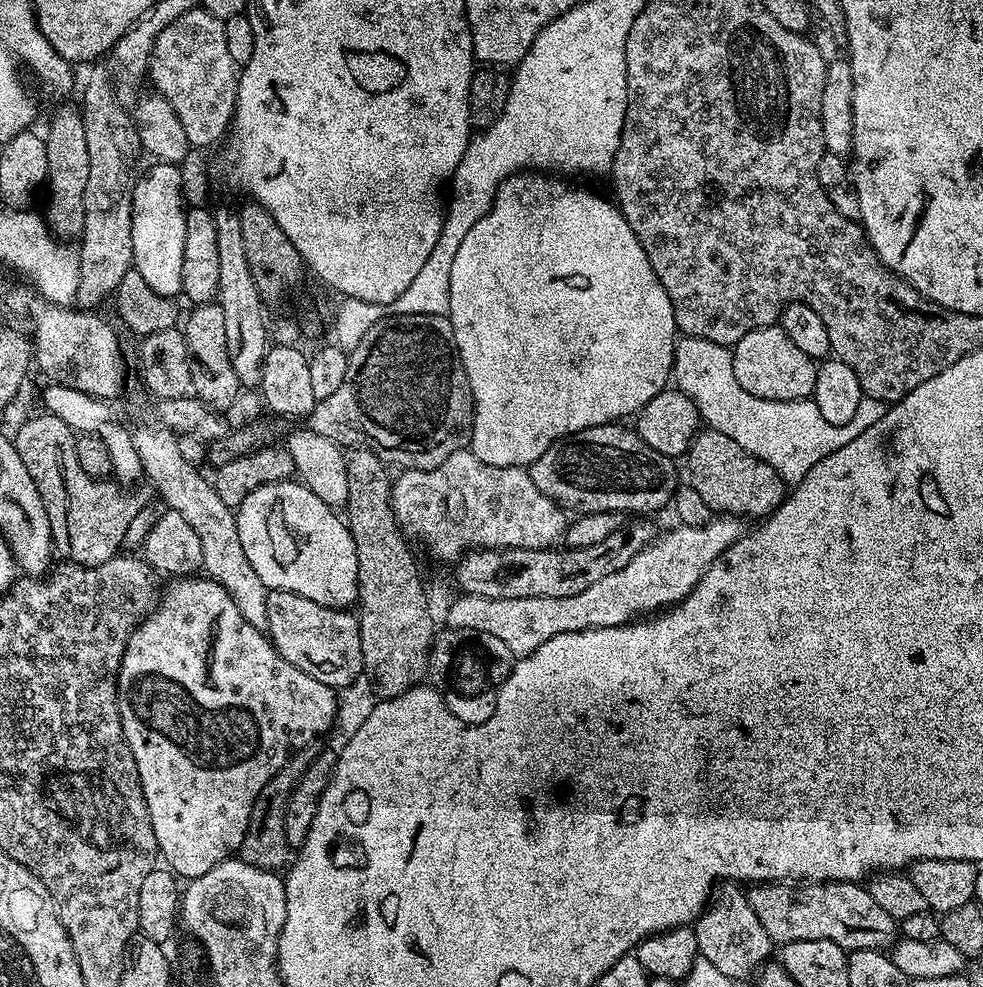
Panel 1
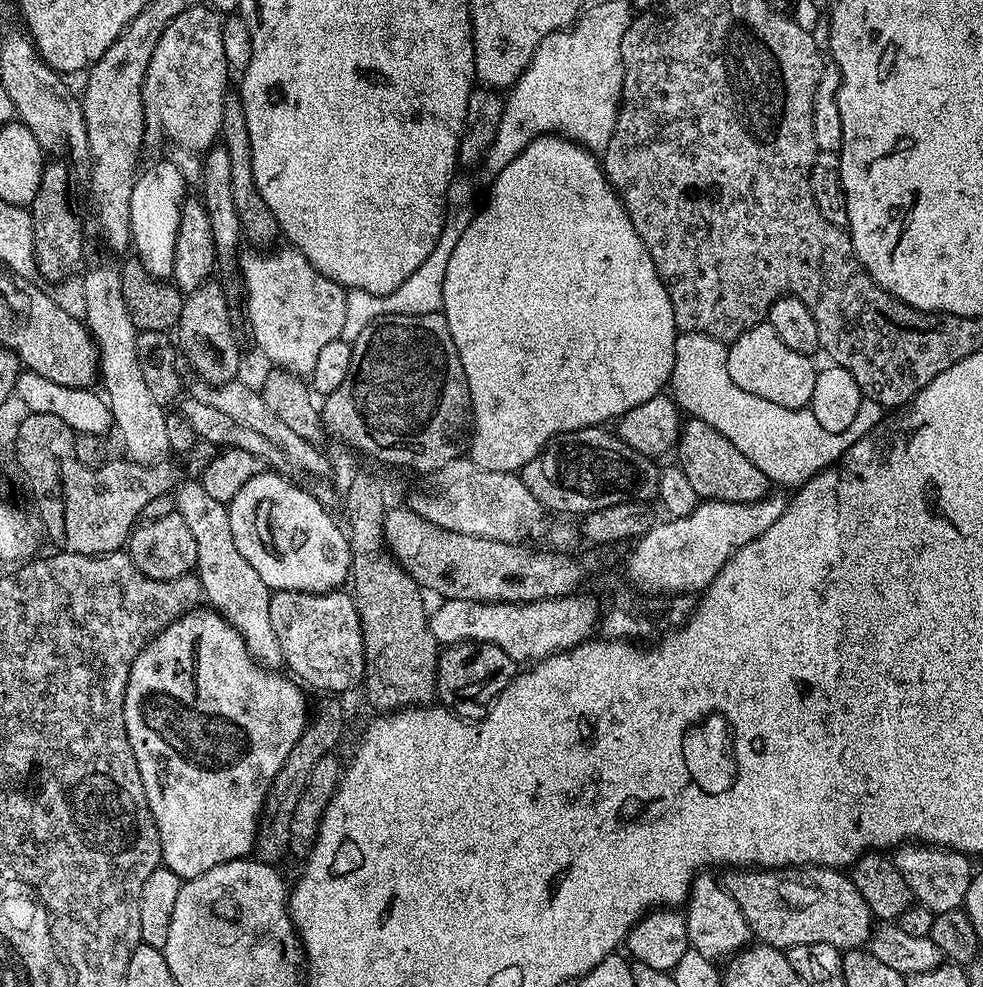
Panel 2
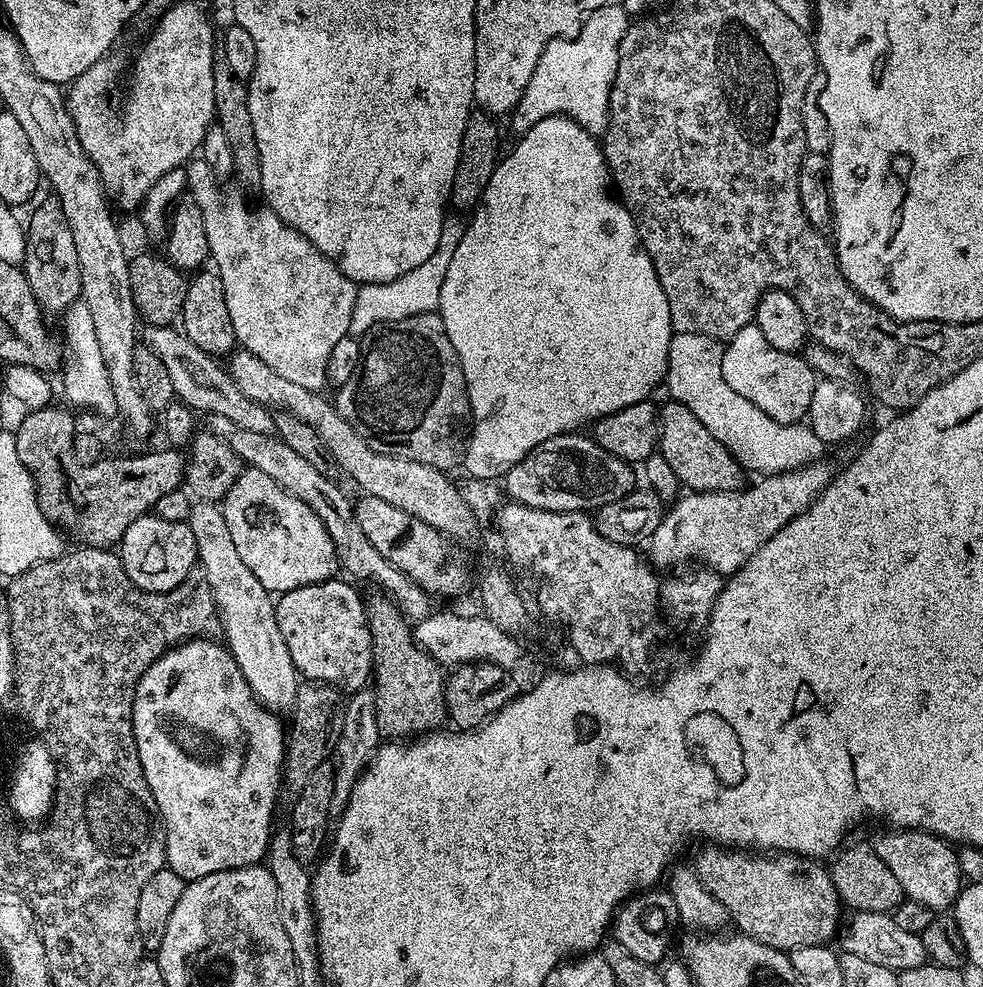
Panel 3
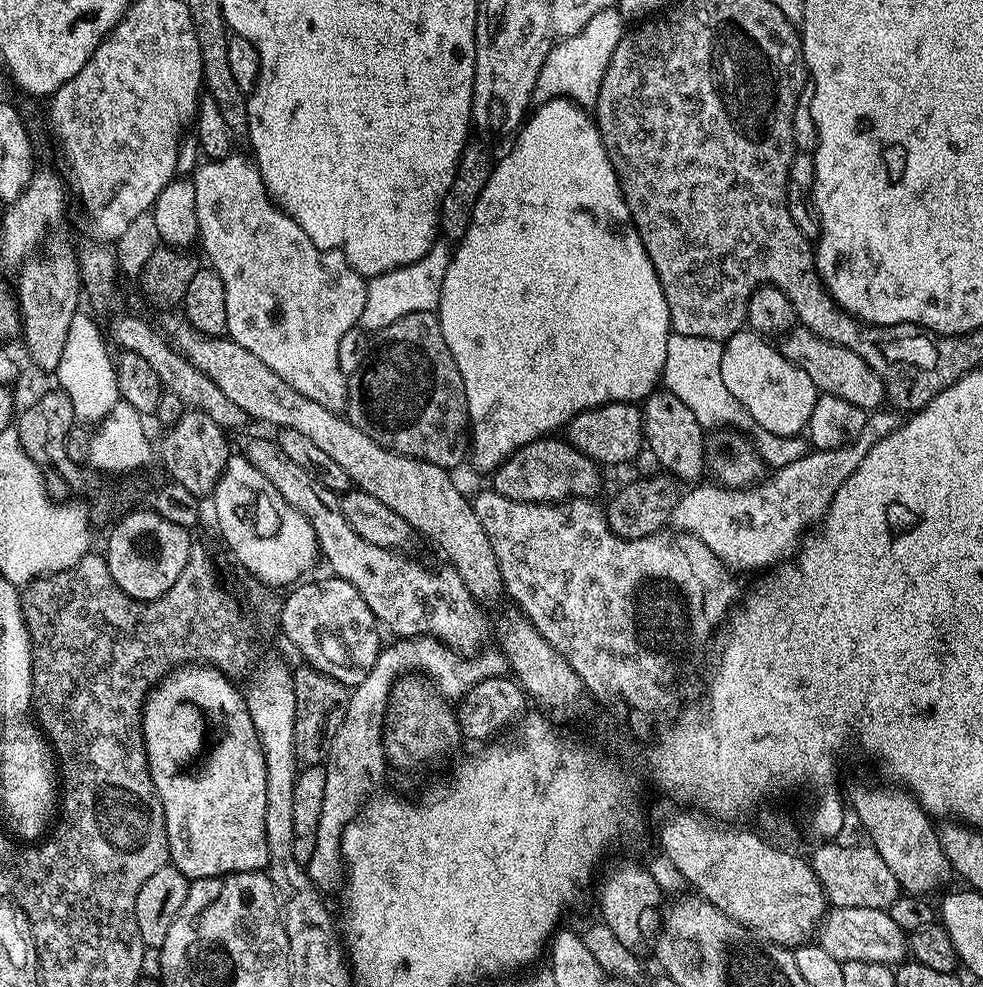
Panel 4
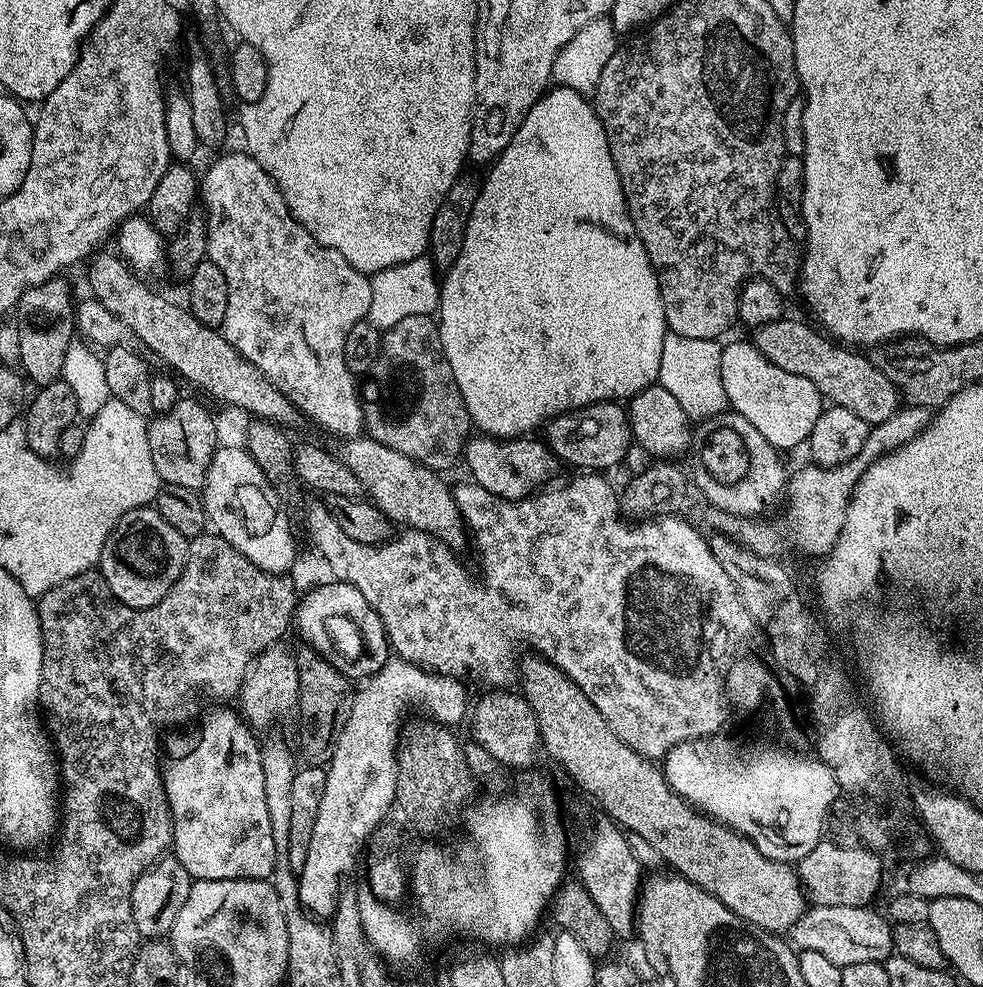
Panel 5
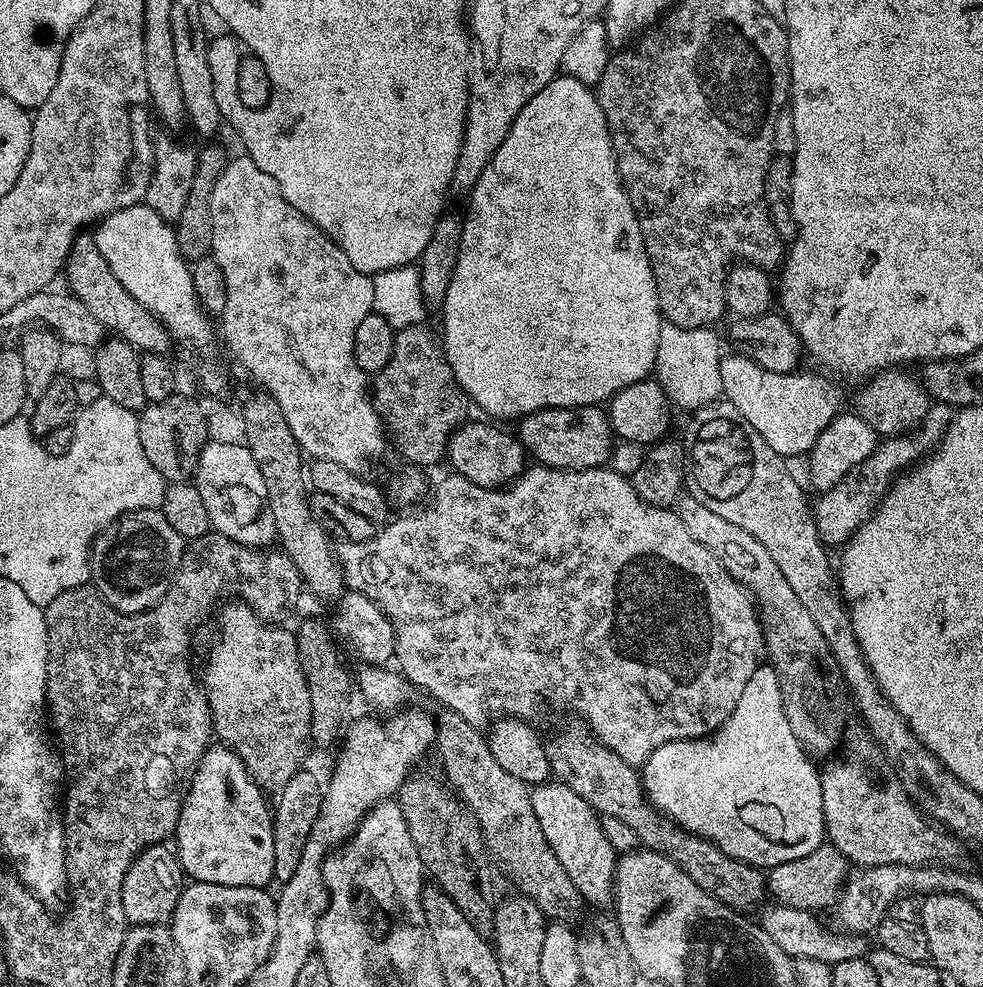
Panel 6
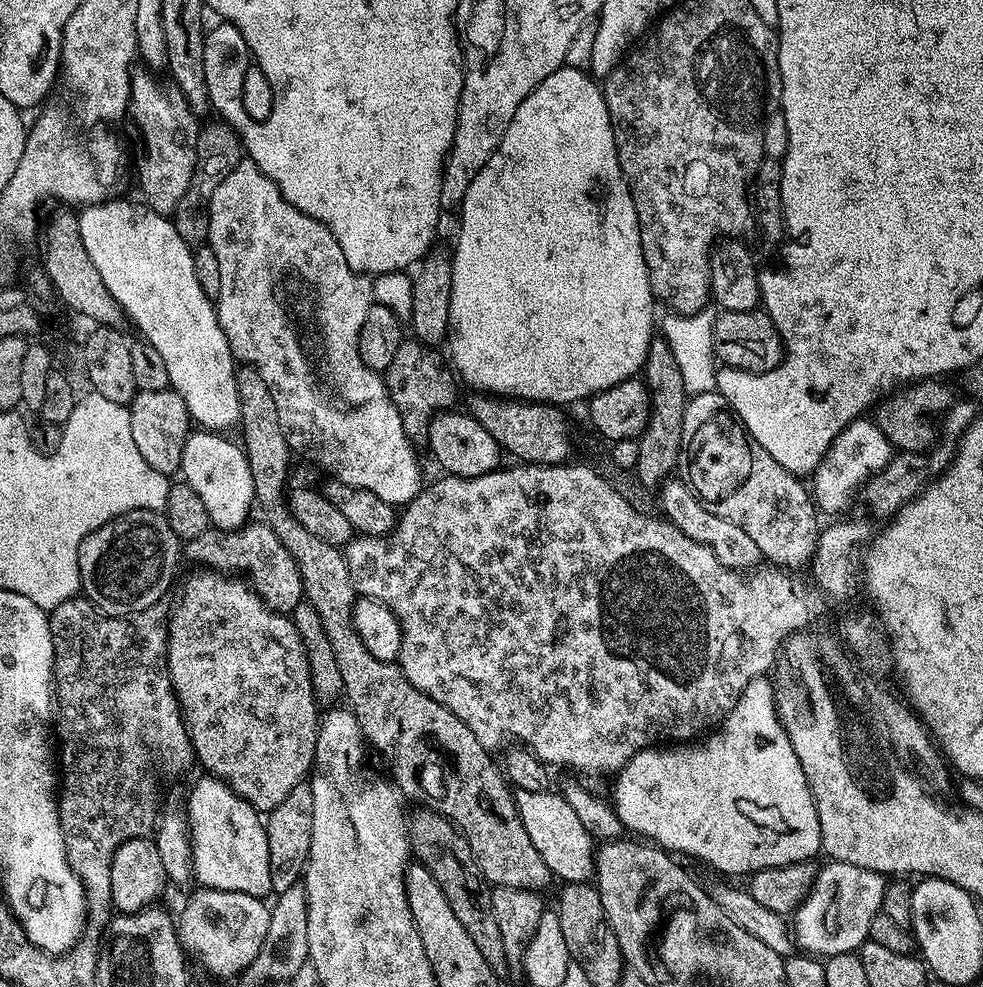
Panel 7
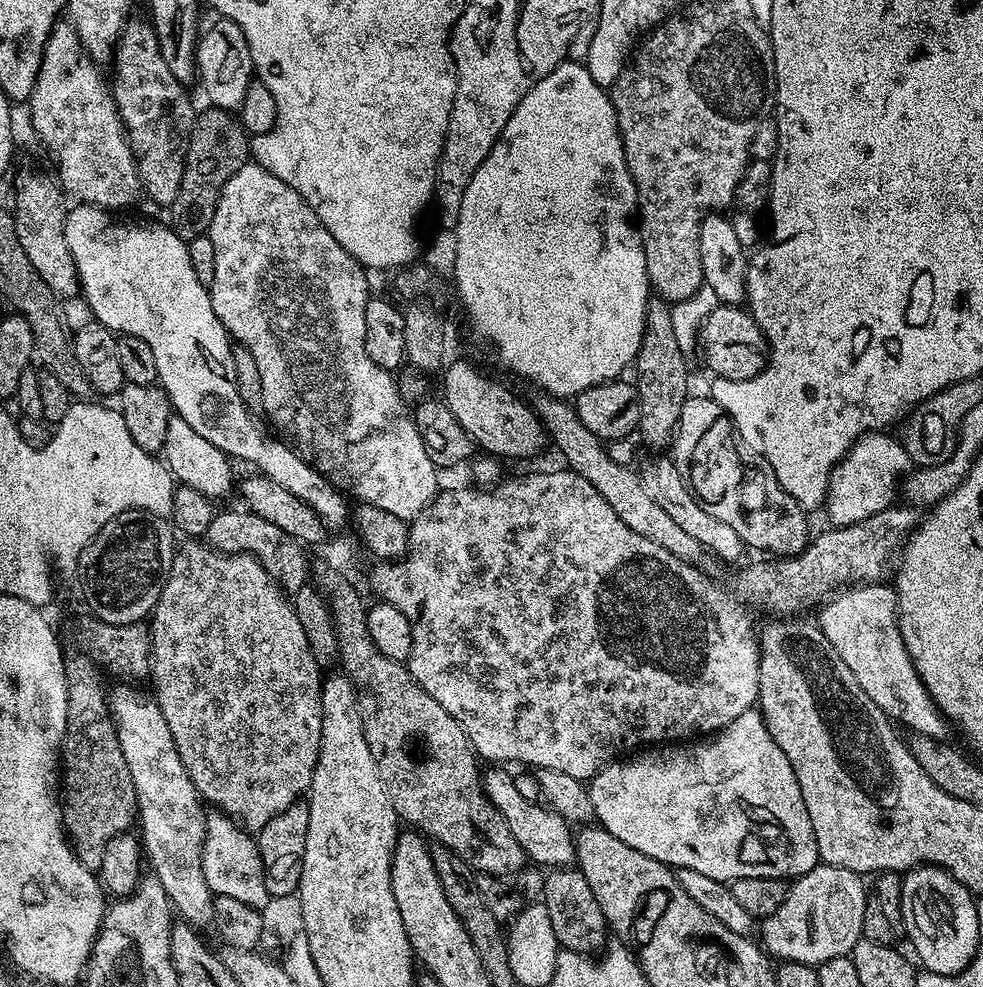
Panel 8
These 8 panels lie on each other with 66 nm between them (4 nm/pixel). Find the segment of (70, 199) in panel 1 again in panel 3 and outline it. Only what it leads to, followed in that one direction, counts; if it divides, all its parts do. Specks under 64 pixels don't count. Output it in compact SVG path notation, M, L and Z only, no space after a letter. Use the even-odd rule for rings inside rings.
M55 198L44 200L26 220L26 239L24 242L24 262L22 271L30 282L30 290L45 313L67 312L80 294L80 263L78 249L74 247L74 234L70 230L70 222L66 222L66 214L60 201Z

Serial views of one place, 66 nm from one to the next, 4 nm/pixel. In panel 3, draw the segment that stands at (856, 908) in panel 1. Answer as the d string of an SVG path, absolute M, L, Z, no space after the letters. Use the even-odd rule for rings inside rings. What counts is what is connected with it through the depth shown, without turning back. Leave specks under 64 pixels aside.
M709 843L696 856L694 867L698 878L718 902L728 911L728 919L737 924L745 936L754 938L766 946L781 950L791 950L802 946L828 944L831 936L841 927L840 908L842 901L832 881L831 871L823 863L807 856L798 856L791 852L779 854L757 854L752 850L741 850L731 846Z

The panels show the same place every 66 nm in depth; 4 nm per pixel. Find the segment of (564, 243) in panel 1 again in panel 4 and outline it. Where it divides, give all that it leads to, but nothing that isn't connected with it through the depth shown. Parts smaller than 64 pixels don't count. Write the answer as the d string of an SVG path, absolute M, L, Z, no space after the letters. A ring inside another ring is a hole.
M563 98L545 100L539 107L515 133L516 145L501 160L499 157L495 161L490 182L486 182L486 190L482 190L472 211L470 226L455 245L440 295L438 315L442 338L446 338L450 354L454 354L454 362L462 374L462 386L466 386L470 464L472 460L473 466L485 474L495 472L504 460L513 456L522 446L559 433L556 431L559 428L561 431L580 412L601 408L603 404L630 404L647 400L649 394L657 391L661 383L666 366L667 340L672 326L666 294L662 294L654 262L650 262L650 254L646 254L646 246L634 226L620 189L620 180L614 174L614 166L606 154L606 146L595 119L580 105Z

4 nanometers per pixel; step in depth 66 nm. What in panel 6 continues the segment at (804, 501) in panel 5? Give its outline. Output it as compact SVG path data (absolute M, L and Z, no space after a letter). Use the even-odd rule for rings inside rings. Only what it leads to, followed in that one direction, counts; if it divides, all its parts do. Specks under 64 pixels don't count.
M933 403L928 409L926 418L914 429L914 434L901 434L899 436L889 436L881 439L877 443L876 449L870 454L870 458L866 458L852 472L848 472L841 478L829 492L823 493L819 498L820 501L815 501L814 515L816 518L816 528L820 531L820 539L825 545L837 546L843 545L845 542L852 539L860 525L876 511L876 505L884 497L884 493L888 491L893 480L901 475L902 470L907 470L917 463L925 454L931 453L932 449L940 443L944 433L948 430L948 425L952 423L954 408L951 404Z

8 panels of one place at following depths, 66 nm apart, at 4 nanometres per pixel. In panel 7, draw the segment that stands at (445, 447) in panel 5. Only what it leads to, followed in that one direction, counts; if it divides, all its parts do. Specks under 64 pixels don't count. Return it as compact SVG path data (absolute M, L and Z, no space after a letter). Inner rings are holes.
M415 338L405 339L404 343L398 346L398 354L394 354L394 362L390 362L388 371L383 373L384 384L388 387L388 396L398 410L404 432L409 438L423 437L436 414L451 409L455 405L452 403L456 400L457 381L449 365L445 361L444 365L436 352L439 351L420 343Z

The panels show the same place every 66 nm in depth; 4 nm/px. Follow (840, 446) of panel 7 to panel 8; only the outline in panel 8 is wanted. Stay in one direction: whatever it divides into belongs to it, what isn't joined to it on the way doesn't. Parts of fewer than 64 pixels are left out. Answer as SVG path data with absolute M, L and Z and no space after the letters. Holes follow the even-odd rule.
M887 431L865 432L852 444L852 449L832 467L828 475L827 523L833 528L850 526L893 507L895 496L902 484L902 477L909 471L910 461L903 444Z

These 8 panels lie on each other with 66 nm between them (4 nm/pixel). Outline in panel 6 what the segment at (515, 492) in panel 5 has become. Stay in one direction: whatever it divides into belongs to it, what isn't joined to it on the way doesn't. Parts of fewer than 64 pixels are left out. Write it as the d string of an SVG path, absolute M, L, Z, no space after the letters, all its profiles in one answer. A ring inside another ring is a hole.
M469 419L452 431L452 436L448 439L447 463L452 463L451 471L455 475L466 478L483 488L502 488L511 485L512 481L524 472L525 450L513 433L511 436L510 433L500 429L503 427L487 419L479 419Z

